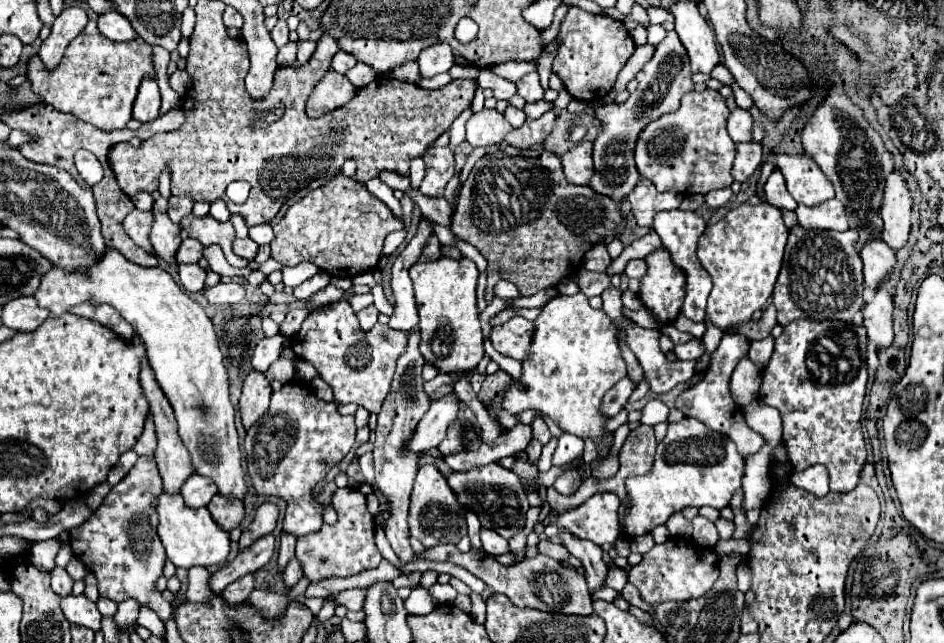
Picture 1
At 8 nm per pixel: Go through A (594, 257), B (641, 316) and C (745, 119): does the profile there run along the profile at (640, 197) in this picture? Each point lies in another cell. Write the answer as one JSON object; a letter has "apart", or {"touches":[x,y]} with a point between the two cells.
{"A":"apart","B":"apart","C":"apart"}

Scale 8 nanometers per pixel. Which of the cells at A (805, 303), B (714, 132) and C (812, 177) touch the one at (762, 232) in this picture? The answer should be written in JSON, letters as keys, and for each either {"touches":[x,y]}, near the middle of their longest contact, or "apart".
{"A":{"touches":[781,263]},"B":"apart","C":"apart"}

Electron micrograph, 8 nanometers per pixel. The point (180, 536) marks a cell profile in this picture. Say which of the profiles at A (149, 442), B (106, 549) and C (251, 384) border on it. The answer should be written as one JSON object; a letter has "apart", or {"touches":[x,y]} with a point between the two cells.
{"A":"apart","B":{"touches":[157,526]},"C":"apart"}

